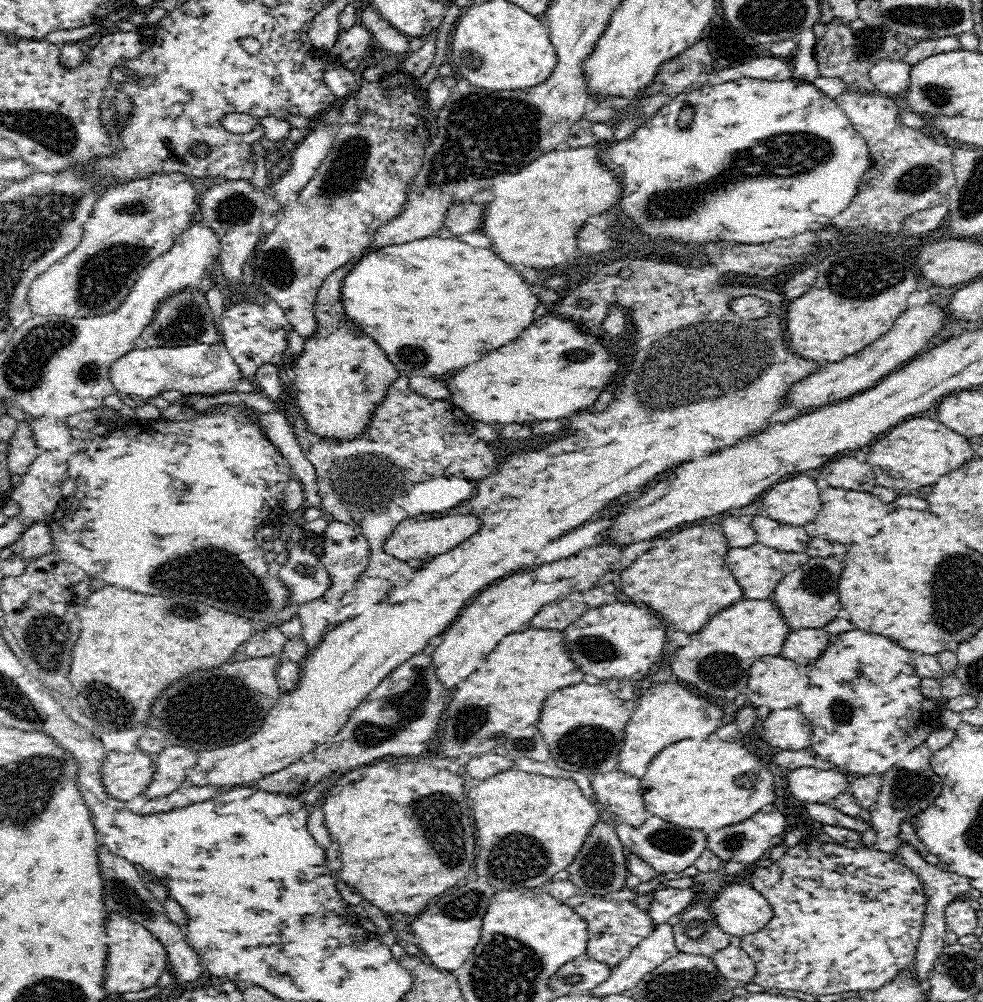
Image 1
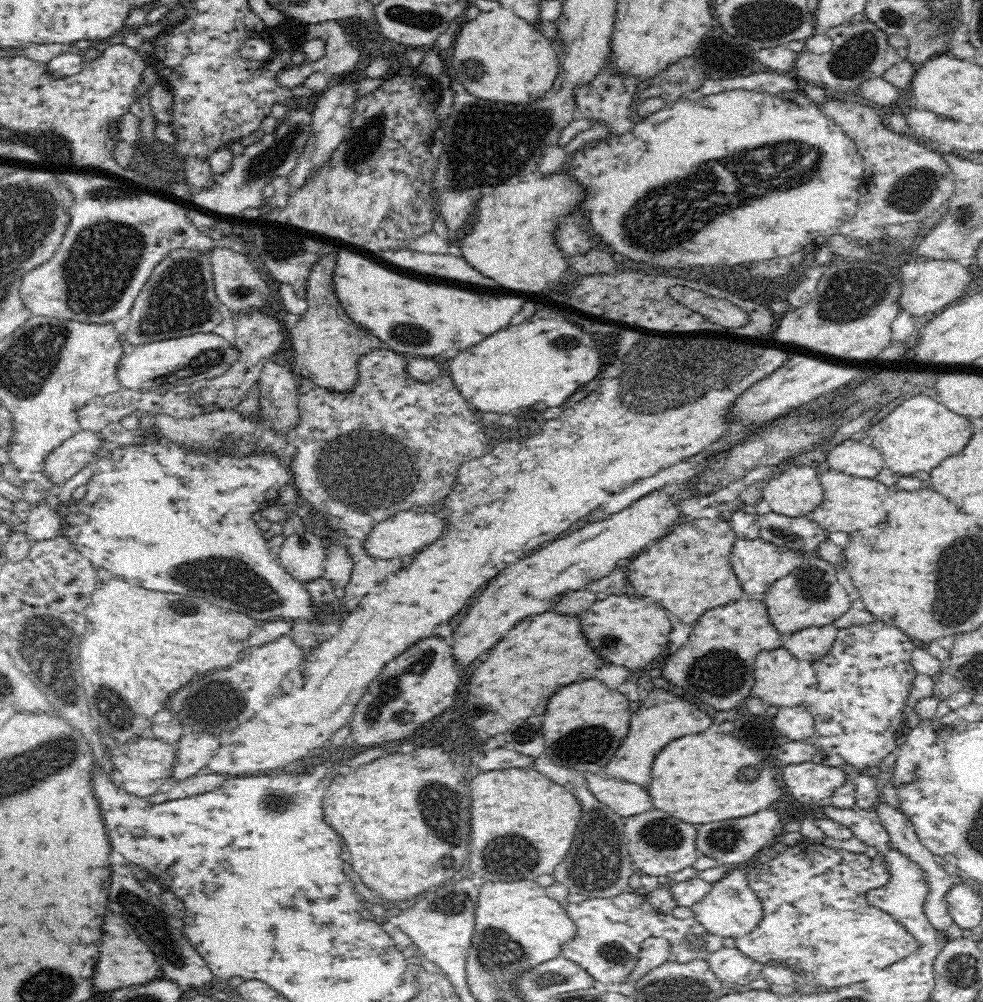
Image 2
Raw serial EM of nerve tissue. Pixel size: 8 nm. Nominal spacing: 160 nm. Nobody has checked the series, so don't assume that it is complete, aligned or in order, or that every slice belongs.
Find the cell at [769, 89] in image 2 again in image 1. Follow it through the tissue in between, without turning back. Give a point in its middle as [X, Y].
[769, 69]

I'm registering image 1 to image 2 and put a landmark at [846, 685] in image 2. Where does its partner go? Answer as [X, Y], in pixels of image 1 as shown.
[845, 691]

